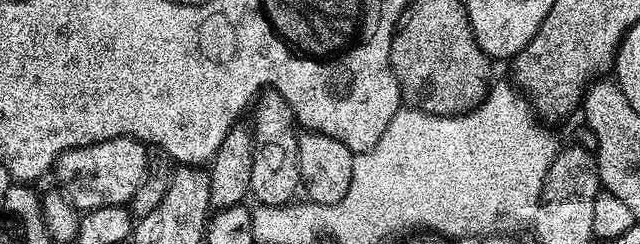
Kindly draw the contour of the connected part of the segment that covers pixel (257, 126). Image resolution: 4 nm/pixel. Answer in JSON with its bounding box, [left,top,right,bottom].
[250,88,300,206]

